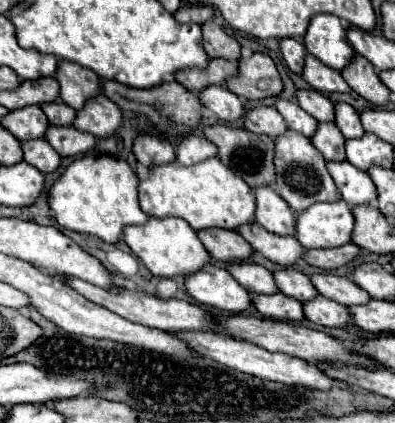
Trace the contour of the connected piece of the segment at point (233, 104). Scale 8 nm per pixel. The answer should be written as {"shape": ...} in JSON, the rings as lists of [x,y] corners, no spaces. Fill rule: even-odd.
{"shape":[[[213,84],[213,86],[203,88],[199,92],[199,98],[201,98],[201,104],[213,110],[223,122],[233,122],[241,118],[245,112],[241,100],[233,92],[229,92],[223,84]]]}

